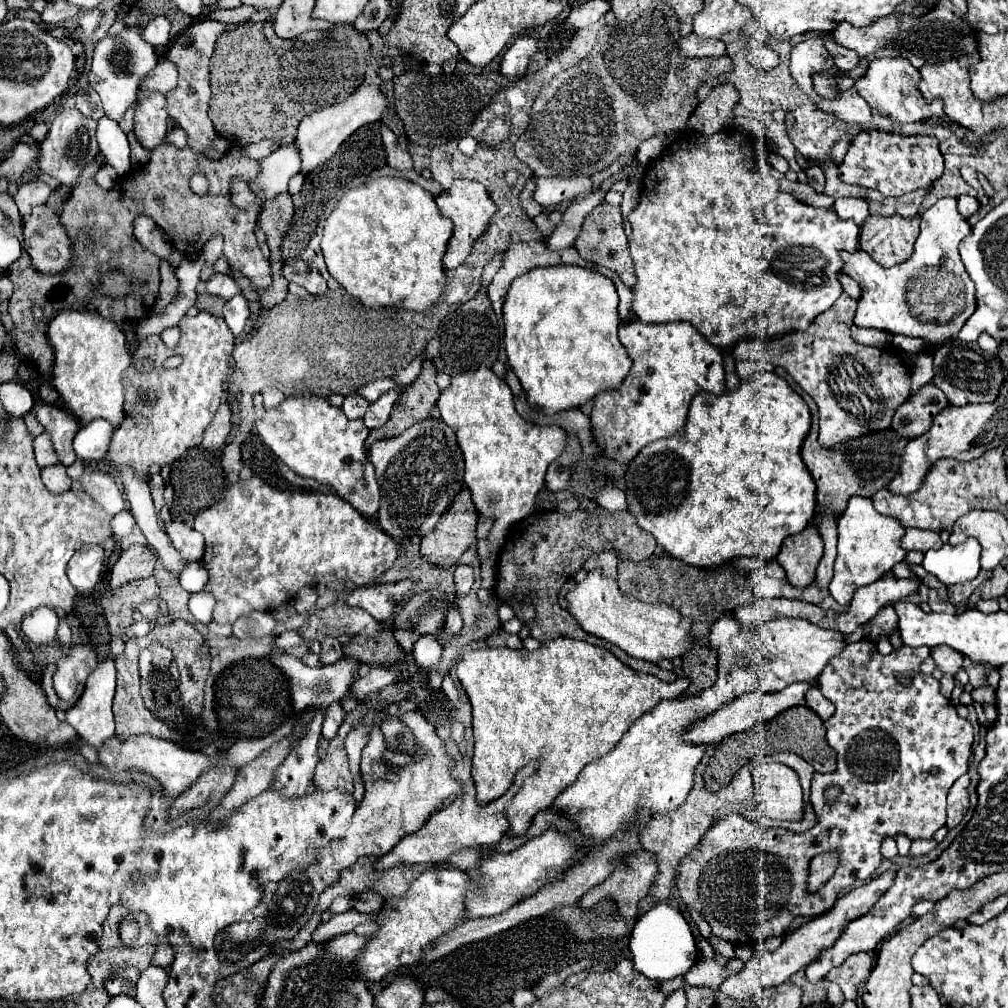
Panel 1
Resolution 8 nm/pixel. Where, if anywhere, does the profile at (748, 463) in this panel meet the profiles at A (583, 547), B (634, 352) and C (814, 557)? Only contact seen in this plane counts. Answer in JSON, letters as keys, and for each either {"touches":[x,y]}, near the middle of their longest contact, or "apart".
{"A":{"touches":[635,521]},"B":{"touches":[685,422]},"C":{"touches":[789,536]}}

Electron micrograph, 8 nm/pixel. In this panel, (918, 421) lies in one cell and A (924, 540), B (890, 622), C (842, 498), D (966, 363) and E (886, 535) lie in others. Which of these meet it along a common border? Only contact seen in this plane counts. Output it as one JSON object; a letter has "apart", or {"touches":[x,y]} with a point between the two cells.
{"A":"apart","B":"apart","C":{"touches":[898,433]},"D":{"touches":[941,391]},"E":"apart"}

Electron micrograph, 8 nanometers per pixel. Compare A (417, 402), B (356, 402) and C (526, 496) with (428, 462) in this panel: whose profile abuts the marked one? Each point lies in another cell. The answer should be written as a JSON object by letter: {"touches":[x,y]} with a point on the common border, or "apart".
{"A":{"touches":[400,433]},"B":"apart","C":{"touches":[459,448]}}

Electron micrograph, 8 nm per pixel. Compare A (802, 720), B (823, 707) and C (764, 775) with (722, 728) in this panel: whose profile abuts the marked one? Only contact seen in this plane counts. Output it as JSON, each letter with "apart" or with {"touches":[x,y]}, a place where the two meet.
{"A":{"touches":[765,721]},"B":{"touches":[807,692]},"C":"apart"}

